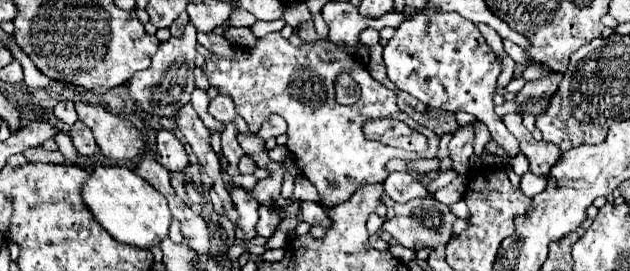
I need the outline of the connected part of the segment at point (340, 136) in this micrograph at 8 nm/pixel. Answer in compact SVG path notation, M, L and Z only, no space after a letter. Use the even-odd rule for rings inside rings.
M269 33L251 49L235 49L235 59L219 55L207 57L203 71L209 83L219 89L219 93L229 95L235 101L237 113L247 121L251 133L257 133L263 125L263 119L273 113L287 121L287 147L295 155L295 163L301 173L315 185L319 193L319 205L331 209L347 201L363 185L385 183L385 163L389 163L393 157L423 157L419 153L387 147L379 141L367 141L363 137L361 125L365 119L389 117L407 121L407 125L415 127L417 131L419 123L413 125L413 119L397 107L395 93L375 81L361 63L363 61L359 57L353 57L343 49L325 51L323 47L311 45L295 47L279 33ZM339 73L349 73L361 87L361 99L349 107L339 105L333 99L333 81Z

